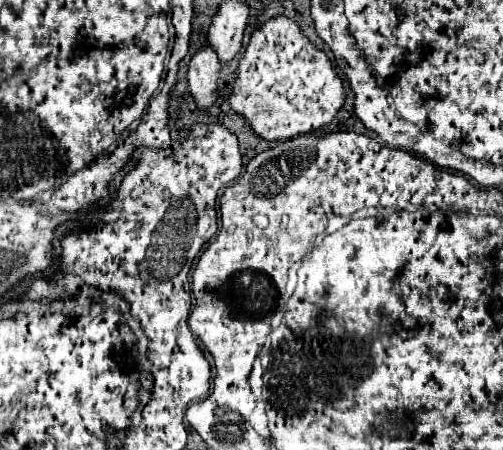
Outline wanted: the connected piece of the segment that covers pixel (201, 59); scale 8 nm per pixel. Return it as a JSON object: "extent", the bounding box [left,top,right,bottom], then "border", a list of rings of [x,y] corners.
{"extent":[189,47,219,109],"border":[[[203,47],[189,61],[189,89],[201,109],[209,109],[217,101],[217,81],[219,81],[219,59],[213,47]]]}

